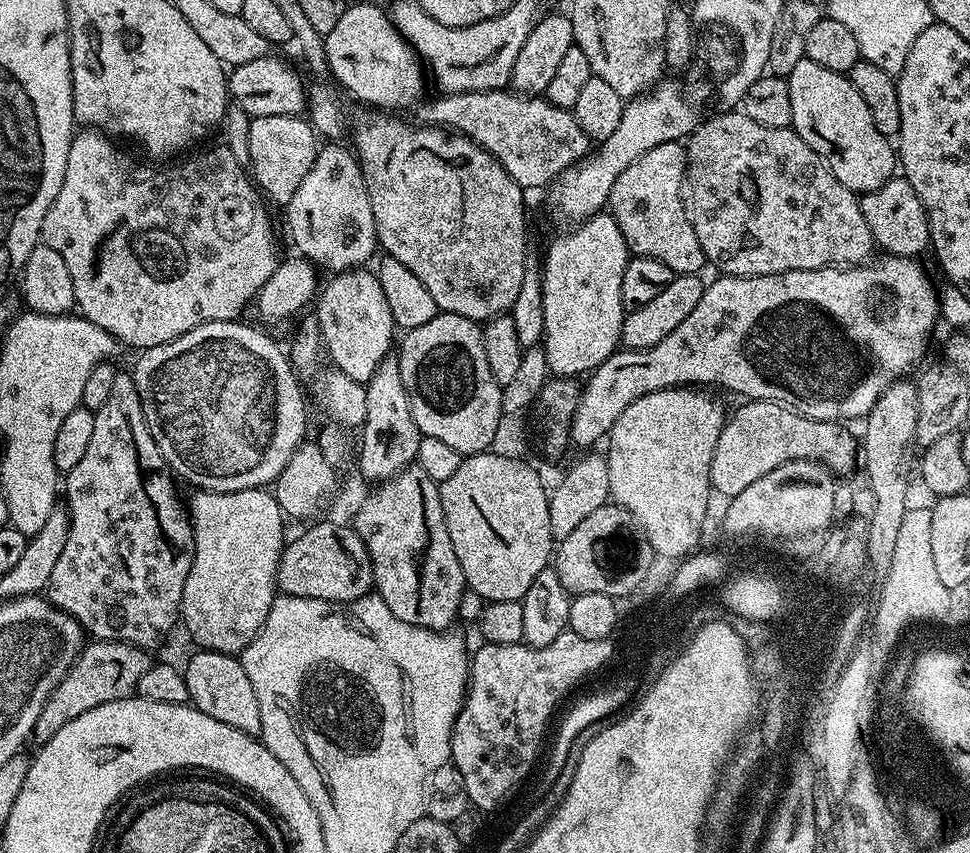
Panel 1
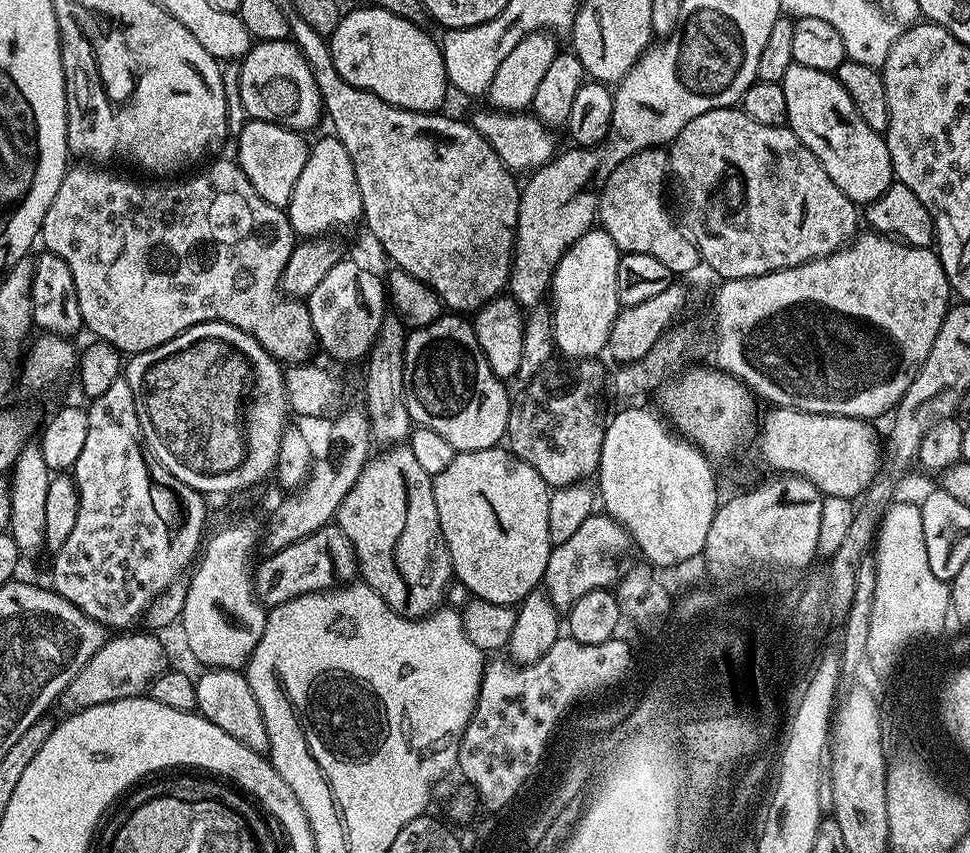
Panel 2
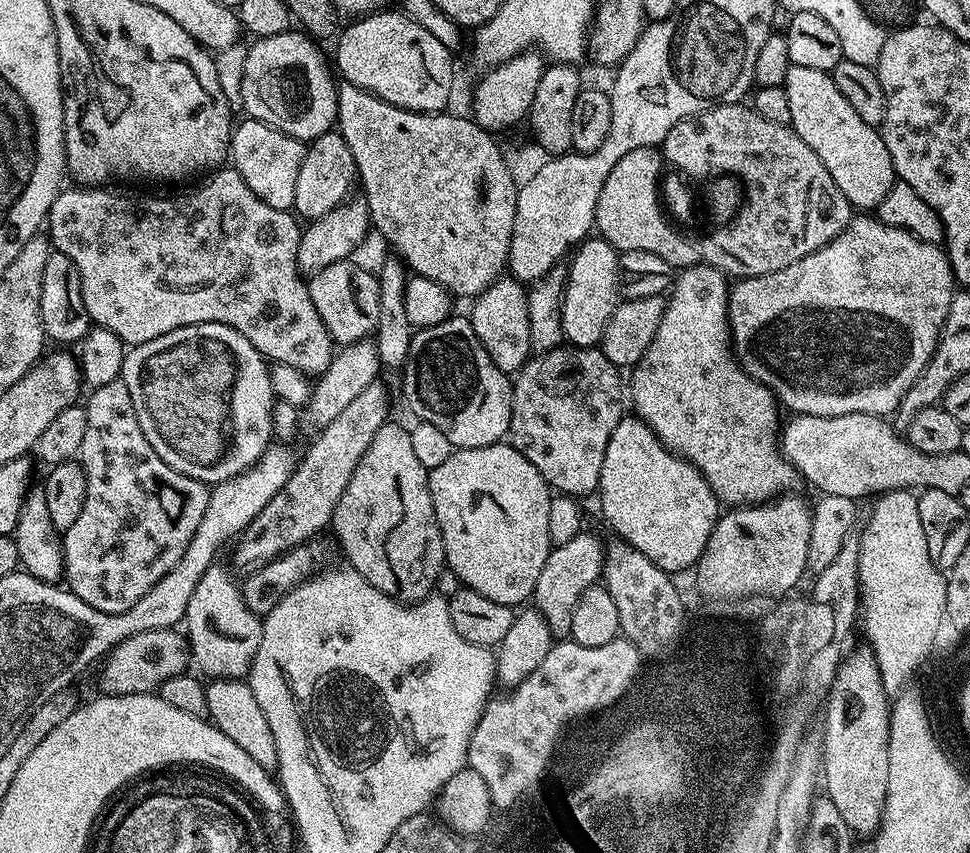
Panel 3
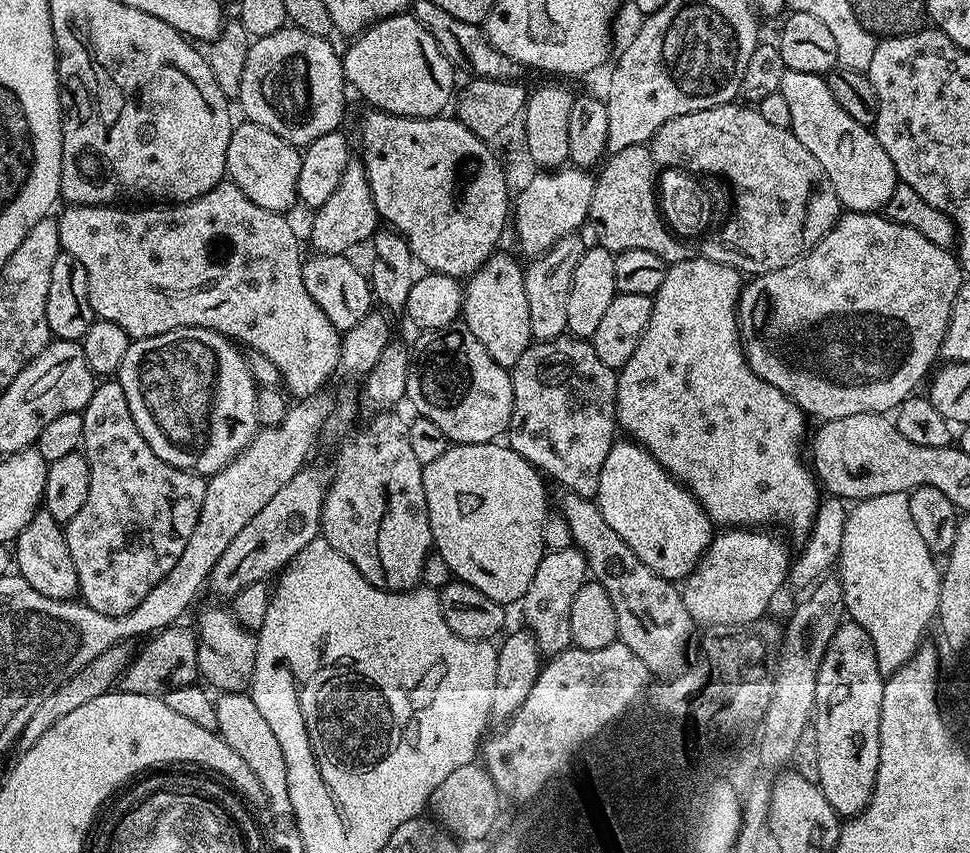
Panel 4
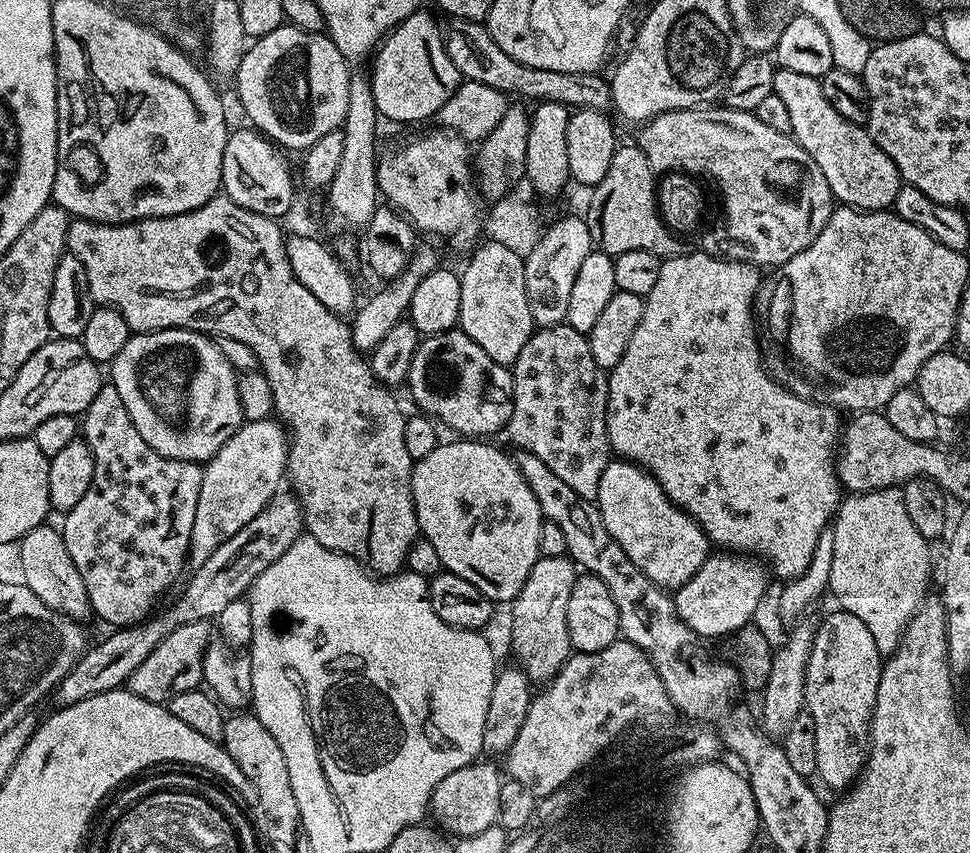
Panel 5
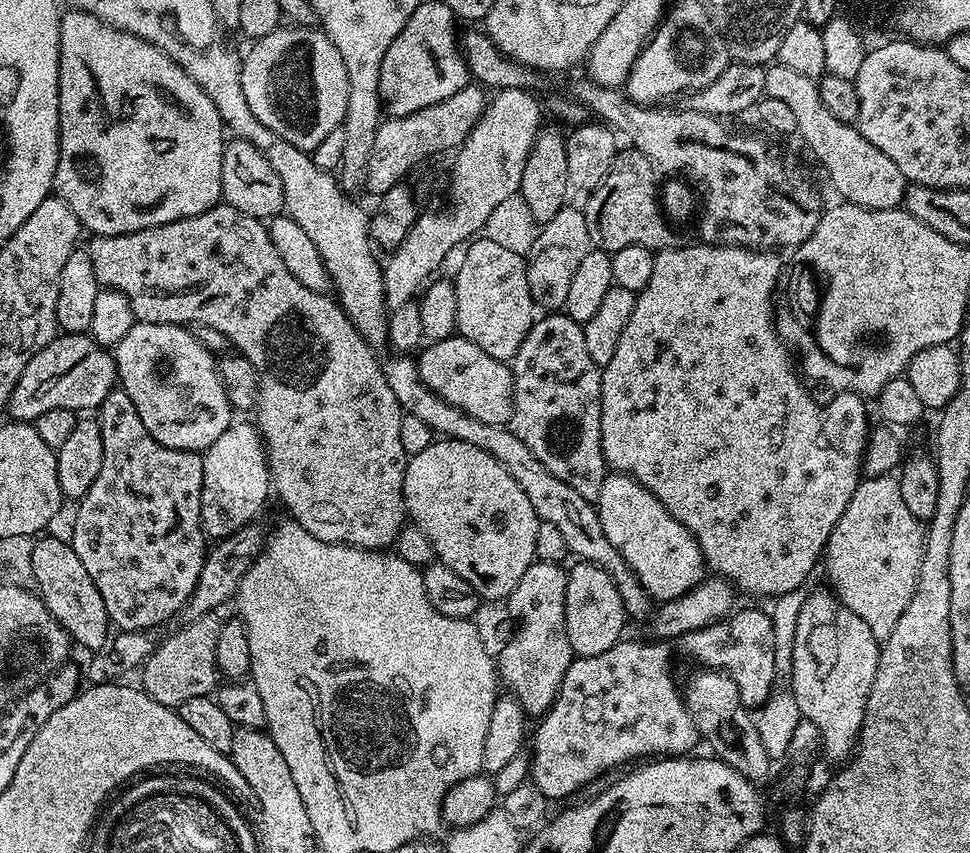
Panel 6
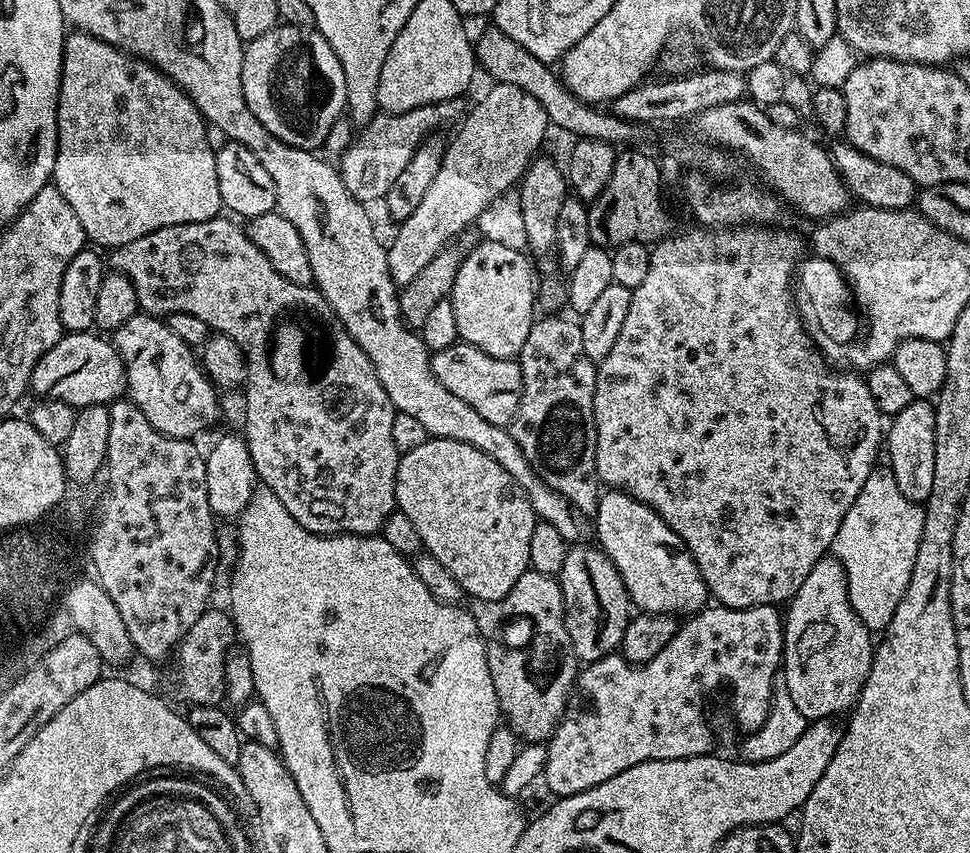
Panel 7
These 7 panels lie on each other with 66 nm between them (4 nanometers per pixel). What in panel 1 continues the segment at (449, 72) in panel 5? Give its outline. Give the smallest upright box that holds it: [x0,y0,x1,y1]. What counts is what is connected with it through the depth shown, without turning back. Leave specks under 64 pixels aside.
[324,4,424,109]

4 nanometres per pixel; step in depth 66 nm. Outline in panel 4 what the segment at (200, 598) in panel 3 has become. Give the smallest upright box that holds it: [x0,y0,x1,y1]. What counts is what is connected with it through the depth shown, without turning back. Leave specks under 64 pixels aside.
[194,607,256,692]

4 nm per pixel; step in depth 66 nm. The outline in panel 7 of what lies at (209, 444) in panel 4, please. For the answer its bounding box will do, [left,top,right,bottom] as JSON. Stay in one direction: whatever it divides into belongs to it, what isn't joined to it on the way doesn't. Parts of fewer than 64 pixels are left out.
[114,314,220,440]

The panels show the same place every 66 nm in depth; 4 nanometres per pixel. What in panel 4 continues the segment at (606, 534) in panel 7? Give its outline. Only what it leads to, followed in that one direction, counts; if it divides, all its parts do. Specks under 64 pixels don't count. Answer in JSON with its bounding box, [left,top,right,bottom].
[594,438,714,582]

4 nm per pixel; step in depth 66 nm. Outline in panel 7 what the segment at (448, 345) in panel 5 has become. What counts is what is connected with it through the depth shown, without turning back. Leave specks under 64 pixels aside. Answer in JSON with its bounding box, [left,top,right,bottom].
[431,342,522,425]

